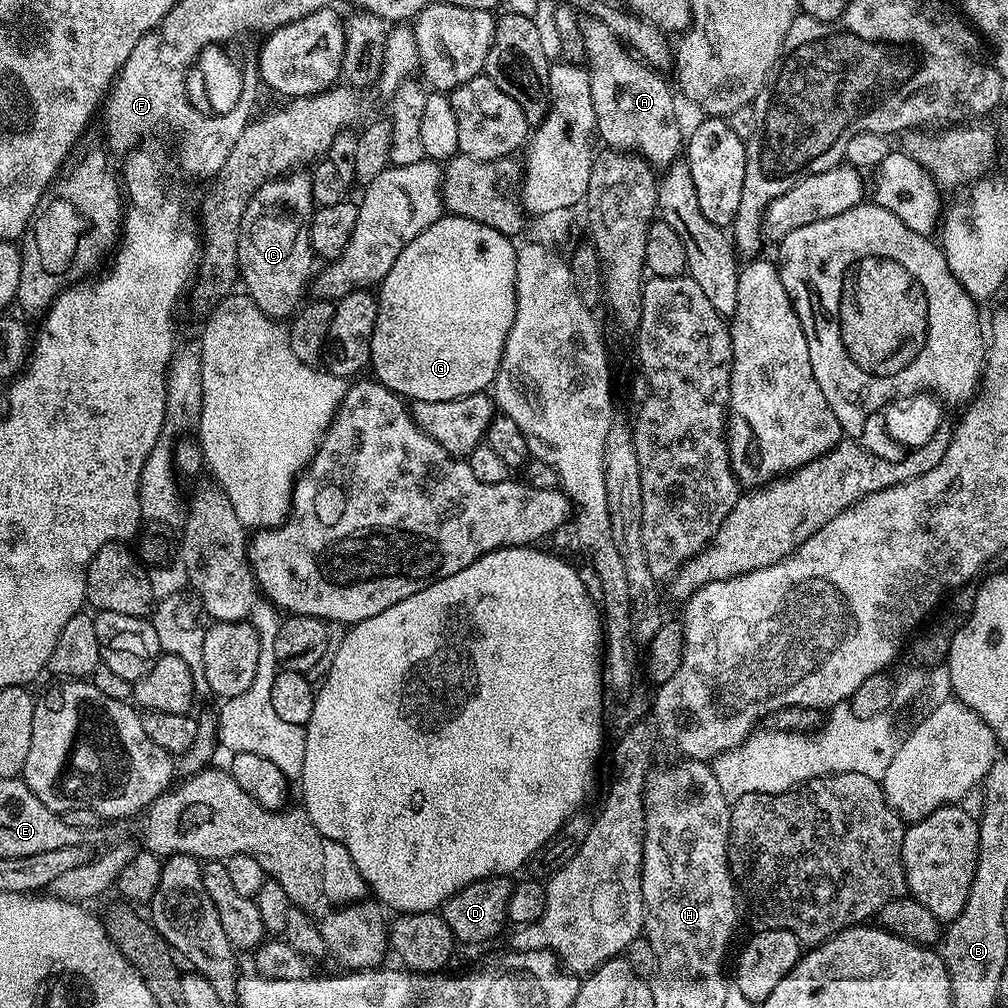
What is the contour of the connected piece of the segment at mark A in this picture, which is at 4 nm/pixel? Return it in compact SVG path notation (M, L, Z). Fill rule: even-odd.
M584 18L584 19L581 19L581 21L580 21L580 28L581 28L581 32L582 32L582 38L585 39L586 67L588 69L588 77L590 78L590 102L594 102L594 114L596 115L596 132L598 133L599 139L601 136L601 138L604 139L606 143L608 143L605 145L607 145L607 147L609 149L612 149L612 150L615 150L618 152L623 152L625 154L631 154L633 156L642 157L645 162L652 165L653 169L656 169L656 170L663 170L663 169L667 168L668 165L677 163L679 156L676 156L676 155L678 155L679 152L681 155L681 152L682 152L682 136L681 136L681 140L680 140L680 124L678 121L676 121L676 100L677 100L677 97L674 95L674 92L673 92L674 97L672 97L672 92L670 89L668 89L667 82L664 81L662 77L660 77L663 75L657 74L655 71L653 71L653 69L651 69L651 68L645 66L643 63L641 63L641 61L639 59L637 59L637 57L635 55L633 55L633 53L631 51L629 51L629 49L627 47L625 47L625 45L620 43L618 37L615 36L614 33L612 33L612 31L610 30L610 26L602 26L602 22L598 22L597 20L594 20L591 18Z

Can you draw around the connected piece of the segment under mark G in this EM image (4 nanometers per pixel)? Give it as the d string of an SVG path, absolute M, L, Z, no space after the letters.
M445 214L434 221L414 242L398 254L394 266L390 266L390 274L381 280L378 285L376 296L376 321L374 322L374 334L372 335L372 359L370 361L371 371L379 383L385 384L388 389L401 398L407 398L415 402L446 402L454 398L469 396L475 392L484 392L491 389L496 381L496 371L502 358L502 350L506 346L506 338L510 334L510 326L514 322L516 313L516 250L517 245L509 237L494 230L490 226L482 226L482 222L474 222L470 218L462 218Z

